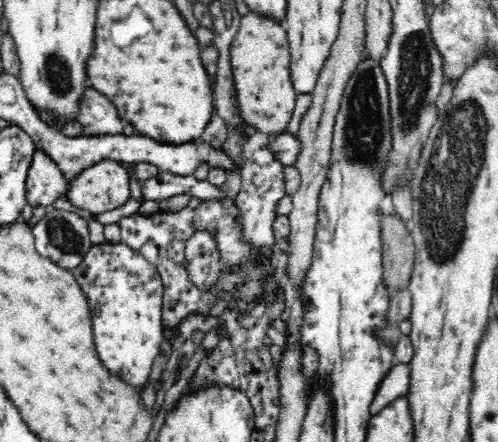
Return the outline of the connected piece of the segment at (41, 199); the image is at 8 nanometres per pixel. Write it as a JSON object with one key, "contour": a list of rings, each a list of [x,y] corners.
{"contour":[[[36,149],[32,155],[25,189],[27,204],[32,207],[49,207],[66,193],[67,182],[63,172],[56,162],[40,149]]]}

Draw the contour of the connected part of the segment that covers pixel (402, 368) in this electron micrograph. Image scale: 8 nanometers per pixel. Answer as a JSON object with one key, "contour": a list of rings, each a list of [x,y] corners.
{"contour":[[[394,362],[380,381],[380,386],[371,402],[369,411],[376,415],[394,399],[408,393],[410,368],[404,363]]]}

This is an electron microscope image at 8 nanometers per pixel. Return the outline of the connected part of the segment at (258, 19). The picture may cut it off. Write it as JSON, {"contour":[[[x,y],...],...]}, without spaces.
{"contour":[[[250,11],[246,16],[241,17],[241,23],[236,33],[231,47],[230,64],[232,65],[232,73],[234,73],[236,99],[238,99],[246,126],[252,126],[258,133],[264,133],[266,136],[281,134],[285,132],[285,128],[291,120],[297,95],[290,80],[289,64],[291,58],[285,26],[280,20],[272,18],[270,15]]]}

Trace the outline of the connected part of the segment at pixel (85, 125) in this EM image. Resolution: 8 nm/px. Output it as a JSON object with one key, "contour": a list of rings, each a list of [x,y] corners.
{"contour":[[[94,90],[84,94],[83,106],[78,122],[82,125],[82,135],[119,135],[124,132],[124,120],[118,108],[104,96]]]}

